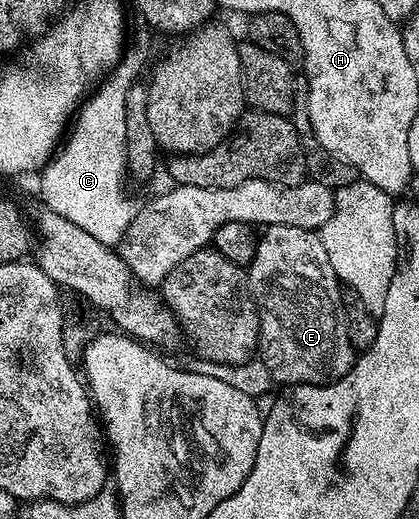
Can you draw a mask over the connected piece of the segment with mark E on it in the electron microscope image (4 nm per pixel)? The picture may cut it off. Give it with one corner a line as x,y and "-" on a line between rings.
267,226
259,234
254,259
246,267
246,276
260,324
258,357
264,360
274,380
281,381
284,387
328,385
348,374
358,353
346,335
346,319
340,298
342,286
334,275
334,267
330,267
330,258
326,255
326,247
322,247
319,232
302,227

